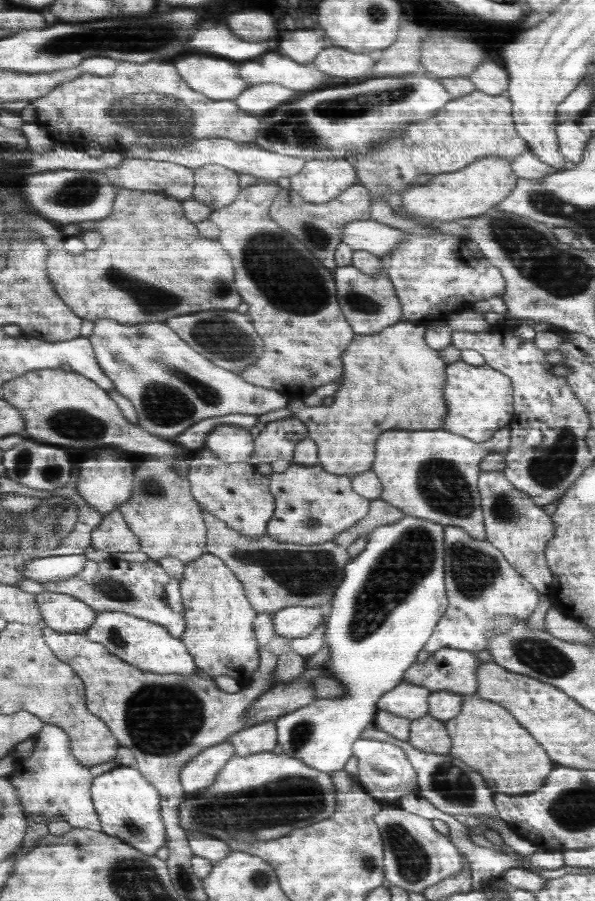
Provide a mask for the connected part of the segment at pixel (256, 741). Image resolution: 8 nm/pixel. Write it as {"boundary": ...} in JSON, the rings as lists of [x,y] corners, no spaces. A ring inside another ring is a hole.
{"boundary":[[[268,721],[258,726],[250,726],[228,739],[237,746],[238,756],[270,752],[277,745],[277,723]]]}

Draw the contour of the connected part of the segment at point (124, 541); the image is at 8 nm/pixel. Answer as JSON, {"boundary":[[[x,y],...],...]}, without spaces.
{"boundary":[[[121,509],[108,515],[93,532],[93,549],[112,552],[140,552],[141,539],[130,527]]]}

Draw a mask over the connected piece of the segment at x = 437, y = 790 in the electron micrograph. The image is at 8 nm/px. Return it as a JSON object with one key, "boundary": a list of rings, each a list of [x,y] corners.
{"boundary":[[[375,725],[363,730],[360,738],[380,740],[380,742],[388,742],[389,744],[400,747],[417,774],[418,794],[428,800],[428,802],[431,802],[437,810],[444,811],[452,817],[456,815],[470,815],[479,818],[483,822],[484,827],[496,830],[502,837],[504,844],[512,847],[517,854],[524,857],[530,856],[536,851],[536,845],[510,830],[499,818],[497,806],[494,802],[494,794],[483,782],[484,779],[481,778],[481,775],[477,771],[471,770],[458,758],[453,758],[449,754],[436,755],[418,751],[416,748],[412,748],[412,745],[408,741],[400,741],[394,738],[394,736],[382,732]]]}

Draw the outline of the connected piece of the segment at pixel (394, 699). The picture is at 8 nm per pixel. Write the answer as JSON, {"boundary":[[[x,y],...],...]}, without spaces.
{"boundary":[[[404,680],[388,690],[378,702],[378,708],[396,716],[404,716],[408,720],[416,720],[426,716],[428,712],[428,695],[430,690],[424,686],[414,686]]]}

